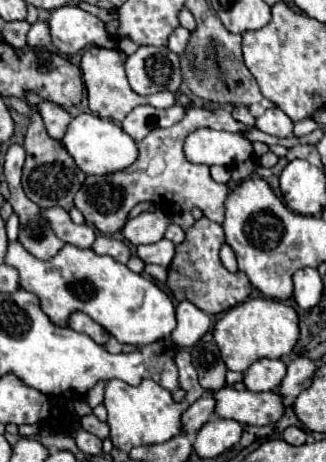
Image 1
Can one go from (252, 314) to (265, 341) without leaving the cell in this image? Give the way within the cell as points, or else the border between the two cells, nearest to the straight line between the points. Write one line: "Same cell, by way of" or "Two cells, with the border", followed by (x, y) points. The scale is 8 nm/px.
Same cell, by way of (260, 327)

